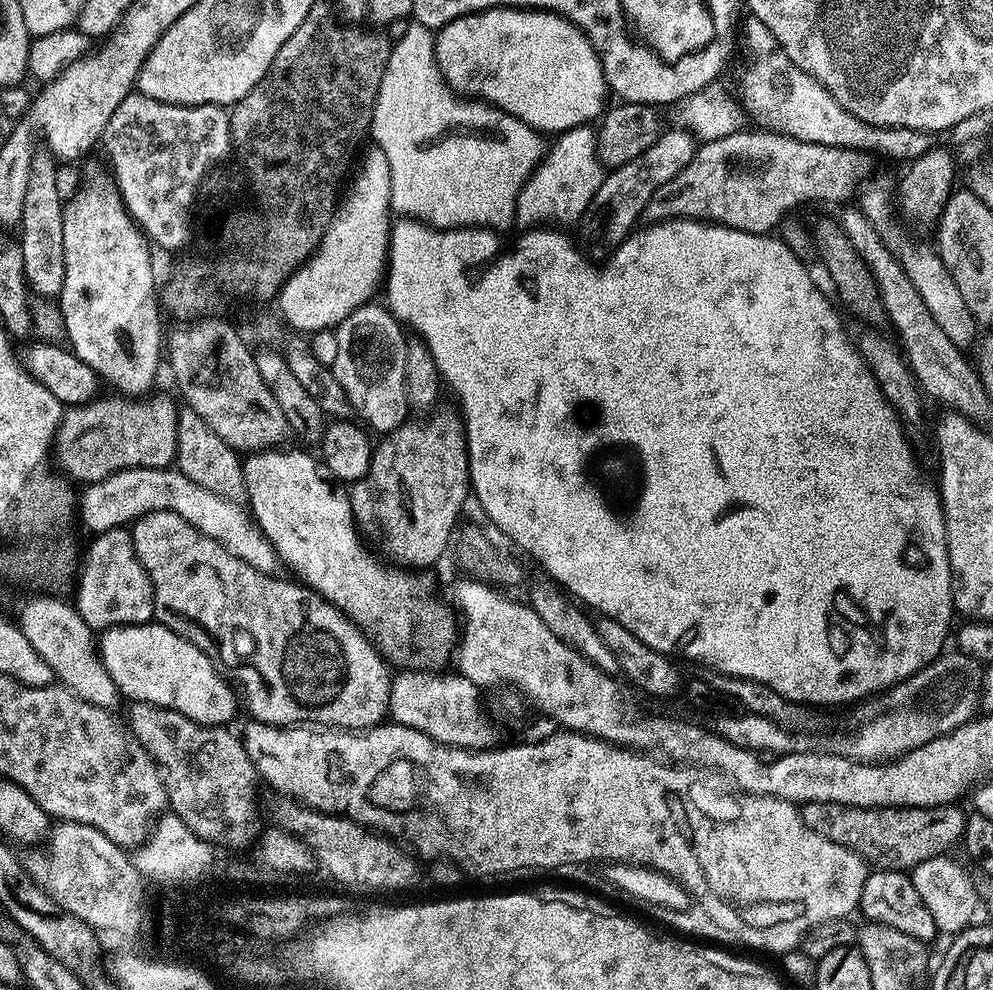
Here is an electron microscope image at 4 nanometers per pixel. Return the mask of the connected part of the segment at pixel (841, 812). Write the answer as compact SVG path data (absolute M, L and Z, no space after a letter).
M810 802L800 808L802 822L814 834L852 848L873 861L884 860L888 870L911 870L932 856L943 856L964 833L966 812L960 806L943 808L855 808L834 802Z

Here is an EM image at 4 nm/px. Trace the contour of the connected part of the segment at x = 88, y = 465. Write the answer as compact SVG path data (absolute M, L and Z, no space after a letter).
M128 394L112 395L116 396L108 396L105 400L89 400L83 406L73 407L62 421L62 440L64 436L64 448L68 451L64 456L64 468L73 481L95 482L104 480L121 468L166 468L177 463L180 417L175 402L168 396L145 395L143 398L133 398Z

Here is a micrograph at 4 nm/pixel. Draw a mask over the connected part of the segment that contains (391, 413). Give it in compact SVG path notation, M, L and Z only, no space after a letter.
M369 302L363 304L361 308L353 310L334 329L338 338L338 358L334 358L334 362L330 365L330 372L336 375L336 384L344 391L345 398L352 403L353 410L357 412L355 415L369 429L377 428L377 433L380 434L387 434L400 424L405 423L406 417L409 415L407 412L410 412L406 382L408 341L406 333L404 334L400 329L400 325L402 325L401 321L393 316L387 307L379 308L376 302Z

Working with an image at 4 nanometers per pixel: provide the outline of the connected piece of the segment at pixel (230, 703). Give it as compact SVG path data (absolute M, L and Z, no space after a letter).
M156 620L146 624L131 624L122 627L105 629L100 638L101 656L107 672L111 674L121 695L130 697L137 703L151 704L152 707L172 709L202 725L221 727L227 725L238 706L234 694L235 687L223 679L219 679L212 666L211 656L200 650L192 641L178 635L166 625Z

